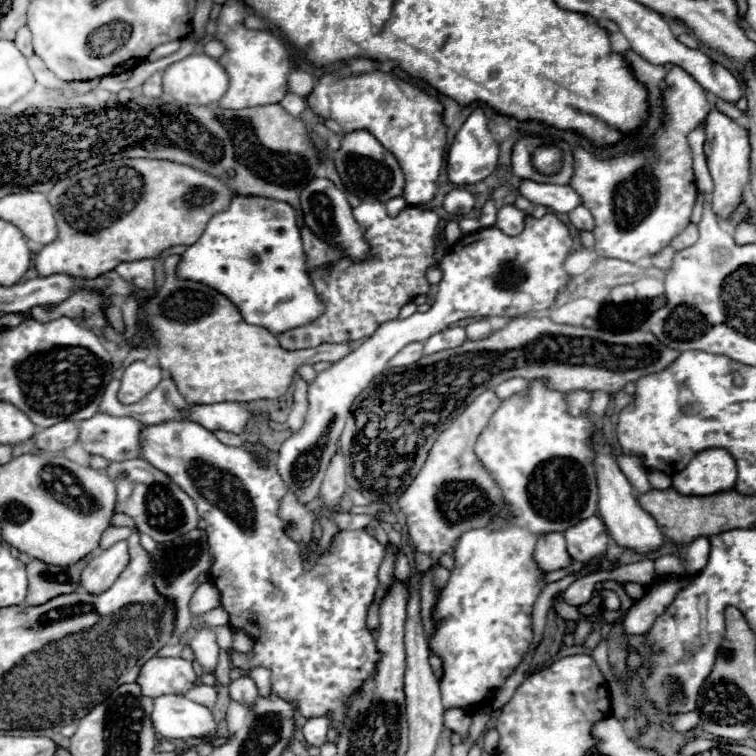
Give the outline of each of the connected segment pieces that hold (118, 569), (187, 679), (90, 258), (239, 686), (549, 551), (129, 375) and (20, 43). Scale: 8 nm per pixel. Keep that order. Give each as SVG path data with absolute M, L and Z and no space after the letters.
M126 540L116 542L104 552L98 552L98 556L92 558L82 572L82 588L86 592L104 592L104 588L110 588L114 584L128 562L130 554Z
M152 658L138 676L144 696L158 698L162 694L184 694L196 682L196 672L190 660L184 658Z
M116 160L78 172L76 176L60 180L48 194L58 222L58 238L36 254L36 270L40 276L68 274L76 278L96 278L114 270L124 260L156 258L166 248L194 244L202 236L208 220L228 208L232 196L234 192L220 182L220 178L168 160Z
M240 676L238 680L230 682L228 690L230 690L230 698L240 704L252 706L258 700L258 690L256 690L256 684L250 676Z
M552 532L548 536L540 536L540 540L536 544L534 560L540 564L540 568L544 572L552 572L552 570L560 570L560 568L570 566L572 558L566 550L564 534Z
M134 362L124 370L122 376L122 386L118 390L118 400L122 404L136 404L140 402L148 392L152 392L160 380L162 380L164 372L156 366L148 366L144 362Z
M26 26L18 30L14 42L16 42L18 50L20 50L24 56L32 56L32 34L30 34L30 30L28 30Z

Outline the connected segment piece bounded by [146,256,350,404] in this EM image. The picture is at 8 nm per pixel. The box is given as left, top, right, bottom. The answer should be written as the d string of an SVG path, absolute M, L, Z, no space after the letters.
M168 256L164 262L166 280L162 288L148 298L146 302L146 320L152 326L152 334L160 348L160 366L170 372L180 394L188 404L216 404L220 400L240 400L252 402L262 398L280 398L290 388L294 372L302 364L316 364L316 362L336 362L342 360L350 348L348 344L320 344L318 348L306 350L284 350L280 348L278 338L262 326L248 324L240 310L220 292L212 290L206 284L192 282L192 280L176 280L176 260L178 256Z

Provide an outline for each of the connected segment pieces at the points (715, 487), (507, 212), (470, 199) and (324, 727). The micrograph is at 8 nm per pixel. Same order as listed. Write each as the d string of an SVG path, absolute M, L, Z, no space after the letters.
M710 448L672 478L672 488L684 496L710 496L732 490L736 484L736 462L724 448Z
M506 204L498 210L496 228L500 228L504 234L516 236L524 228L524 218L526 218L526 214L522 210L518 210L514 204Z
M454 188L444 198L444 210L454 216L466 216L474 208L474 196L466 188Z
M310 718L304 728L304 740L308 746L322 746L326 744L326 732L328 732L328 720L326 718Z

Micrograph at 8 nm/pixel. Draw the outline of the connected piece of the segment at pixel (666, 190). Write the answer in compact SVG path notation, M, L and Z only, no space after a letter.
M672 66L664 82L664 122L646 138L640 150L598 160L592 152L574 148L576 172L570 184L596 220L594 238L598 256L638 262L642 256L654 256L666 248L690 224L698 188L686 136L706 120L712 104L704 88L680 66Z

